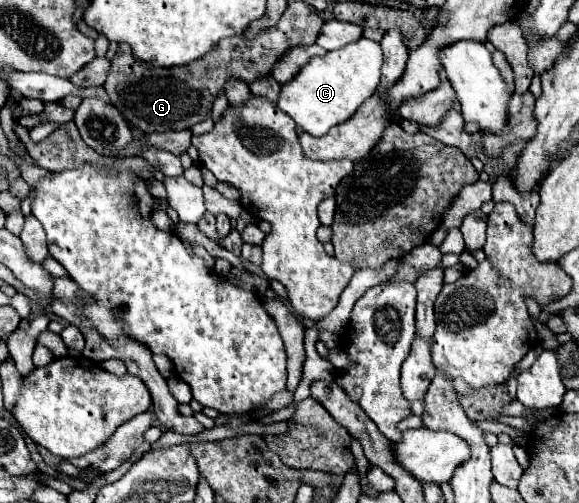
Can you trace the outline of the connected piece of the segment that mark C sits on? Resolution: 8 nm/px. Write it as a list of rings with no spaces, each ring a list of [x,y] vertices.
[[[366,37],[342,49],[330,51],[324,57],[314,57],[310,63],[306,63],[306,67],[302,67],[298,79],[282,85],[278,107],[284,105],[282,111],[290,115],[306,133],[322,137],[330,131],[330,127],[348,121],[358,111],[358,107],[376,91],[380,83],[382,63],[382,45]]]

